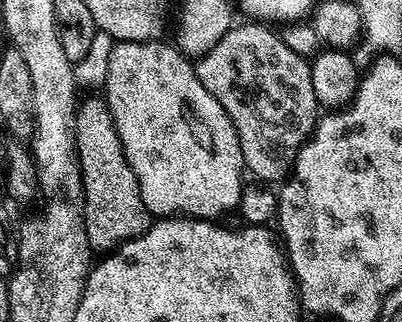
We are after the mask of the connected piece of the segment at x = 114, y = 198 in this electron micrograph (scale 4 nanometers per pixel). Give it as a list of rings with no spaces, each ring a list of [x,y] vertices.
[[[85,99],[77,110],[77,157],[81,163],[81,181],[85,191],[85,229],[90,249],[108,254],[129,240],[139,238],[151,223],[139,182],[123,154],[115,122],[104,99]]]

